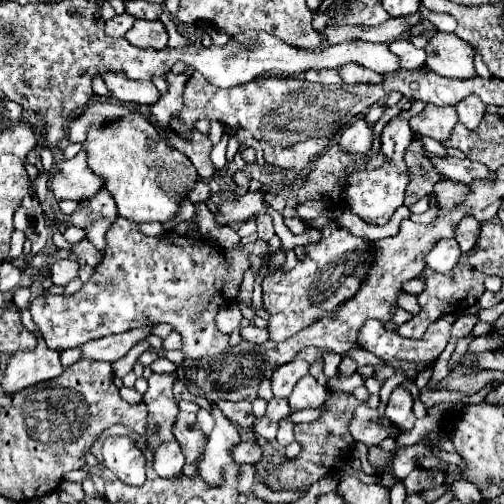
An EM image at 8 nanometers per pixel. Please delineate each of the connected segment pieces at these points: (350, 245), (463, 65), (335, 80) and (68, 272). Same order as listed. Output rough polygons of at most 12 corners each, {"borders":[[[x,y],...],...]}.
{"borders":[[[334,222],[262,282],[274,342],[332,316],[372,264]],[[456,34],[428,42],[426,68],[440,76],[476,76],[474,48]],[[308,70],[306,80],[340,84],[338,70]],[[60,258],[52,264],[50,278],[66,286],[78,276],[78,262]]]}

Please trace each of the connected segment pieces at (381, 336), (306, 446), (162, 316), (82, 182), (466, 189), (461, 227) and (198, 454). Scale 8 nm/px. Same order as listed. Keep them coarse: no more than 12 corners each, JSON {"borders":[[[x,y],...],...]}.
{"borders":[[[458,314],[428,326],[420,340],[402,338],[370,318],[358,344],[384,362],[424,370],[450,340]],[[328,389],[326,414],[294,428],[302,452],[268,470],[274,490],[308,488],[348,458],[360,401]],[[118,218],[72,296],[38,296],[50,350],[166,322],[184,358],[230,348],[218,310],[266,240],[144,236]],[[86,152],[60,160],[50,178],[56,202],[84,202],[102,180],[88,168]],[[450,178],[434,186],[438,204],[452,210],[462,204],[470,186]],[[464,216],[456,224],[454,238],[462,252],[476,244],[480,222]],[[178,414],[174,436],[186,464],[200,464],[208,436],[194,414]]]}

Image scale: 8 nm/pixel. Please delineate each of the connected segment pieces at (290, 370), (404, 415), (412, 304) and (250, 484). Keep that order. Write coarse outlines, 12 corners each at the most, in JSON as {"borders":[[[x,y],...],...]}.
{"borders":[[[296,358],[272,374],[276,398],[288,398],[310,364]],[[402,386],[386,406],[386,418],[402,432],[414,428],[412,396]],[[398,292],[398,306],[410,314],[418,314],[416,298],[408,292]],[[240,466],[238,492],[250,494],[258,476],[258,468]]]}

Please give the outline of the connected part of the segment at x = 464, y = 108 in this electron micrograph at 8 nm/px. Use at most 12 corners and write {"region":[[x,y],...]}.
{"region":[[478,96],[456,104],[460,122],[474,130],[484,114]]}

